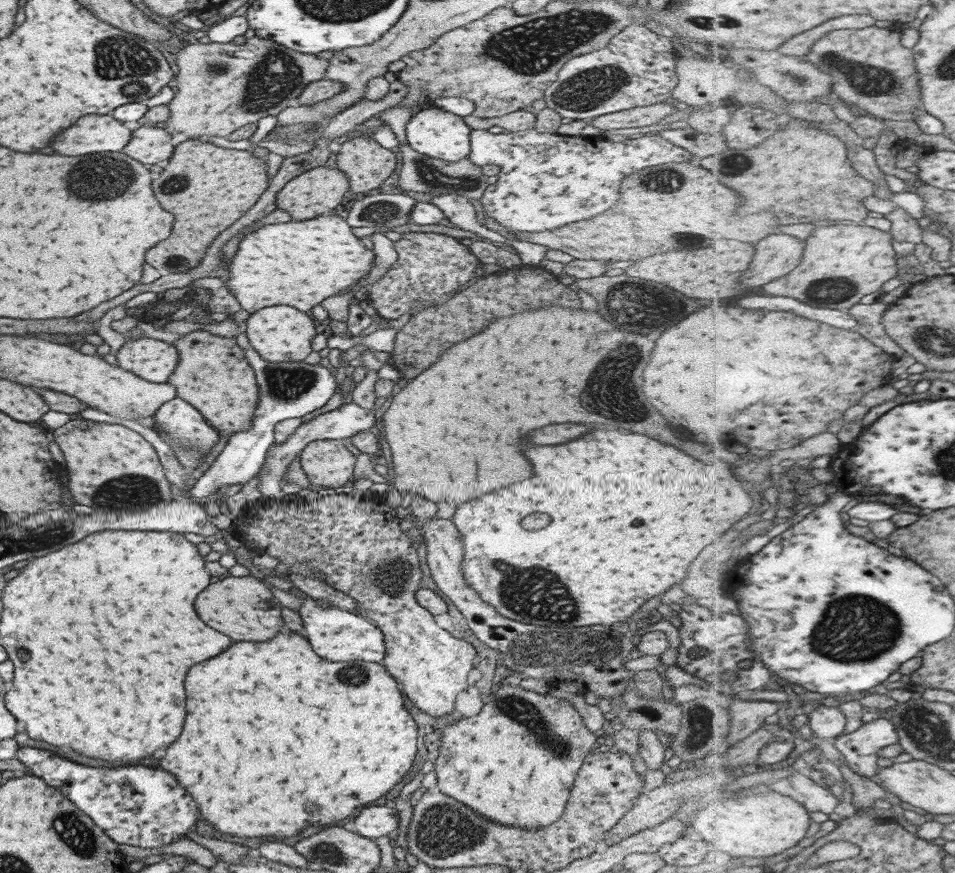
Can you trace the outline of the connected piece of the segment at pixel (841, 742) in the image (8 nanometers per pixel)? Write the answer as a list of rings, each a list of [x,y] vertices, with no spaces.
[[[878,718],[863,724],[855,732],[841,734],[832,741],[851,771],[872,777],[878,768],[876,762],[879,750],[897,744],[899,740],[895,723],[890,719]]]

